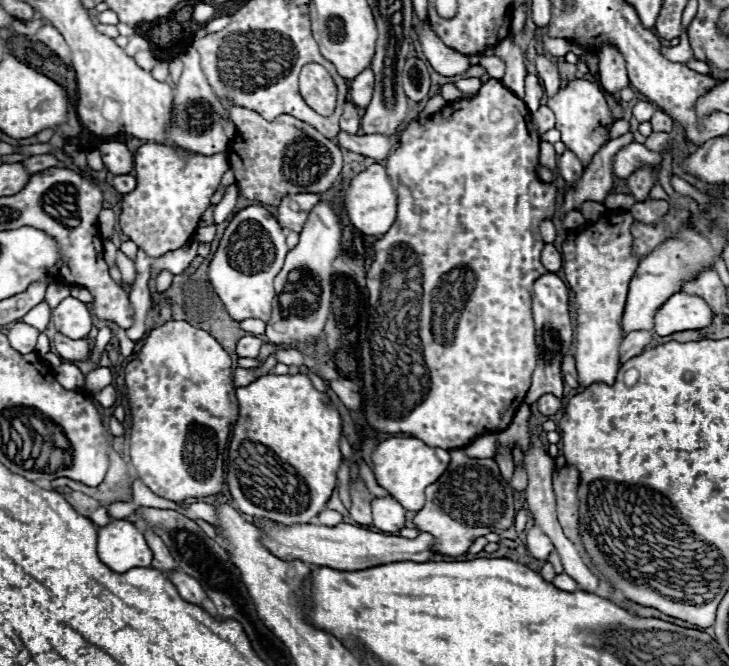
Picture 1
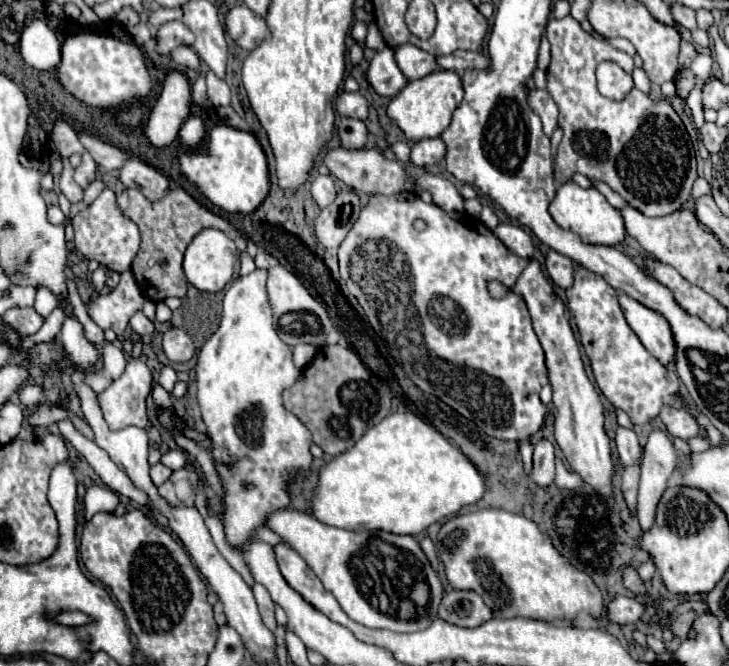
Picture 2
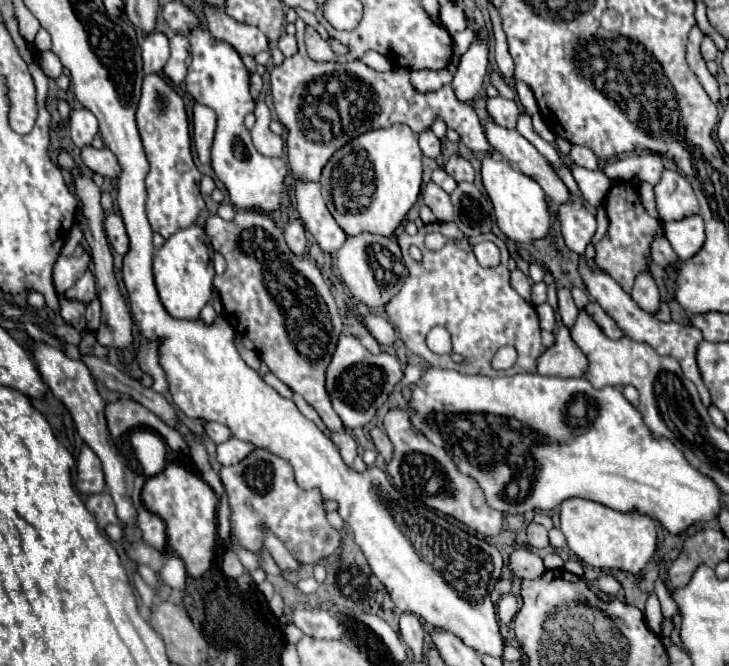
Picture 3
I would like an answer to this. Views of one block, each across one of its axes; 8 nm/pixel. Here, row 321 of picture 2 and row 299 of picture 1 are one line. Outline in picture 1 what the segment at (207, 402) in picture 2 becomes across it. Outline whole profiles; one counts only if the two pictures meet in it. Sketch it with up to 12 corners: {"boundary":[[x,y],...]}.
{"boundary":[[266,208],[232,218],[208,278],[238,322],[270,320],[286,230]]}

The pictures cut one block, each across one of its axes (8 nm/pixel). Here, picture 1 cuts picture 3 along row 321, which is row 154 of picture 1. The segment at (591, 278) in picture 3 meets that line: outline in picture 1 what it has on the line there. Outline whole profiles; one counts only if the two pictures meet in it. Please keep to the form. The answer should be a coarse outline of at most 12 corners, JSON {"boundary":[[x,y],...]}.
{"boundary":[[630,142],[614,154],[612,172],[626,179],[642,166],[658,166],[662,156]]}

